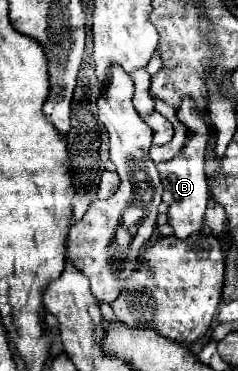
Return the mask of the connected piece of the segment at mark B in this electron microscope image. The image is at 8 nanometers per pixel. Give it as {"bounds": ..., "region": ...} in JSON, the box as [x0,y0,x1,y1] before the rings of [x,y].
{"bounds":[159,100,209,240],"region":[[[183,100],[181,108],[177,110],[177,118],[193,134],[189,136],[183,150],[173,160],[159,164],[159,174],[161,174],[161,182],[163,182],[163,200],[169,202],[169,206],[171,206],[169,208],[169,224],[173,226],[175,236],[179,240],[185,240],[191,234],[201,232],[205,210],[207,210],[207,204],[209,204],[209,186],[207,186],[207,176],[203,172],[209,128],[207,128],[203,116],[199,114],[199,110],[195,108],[193,100]]]}

